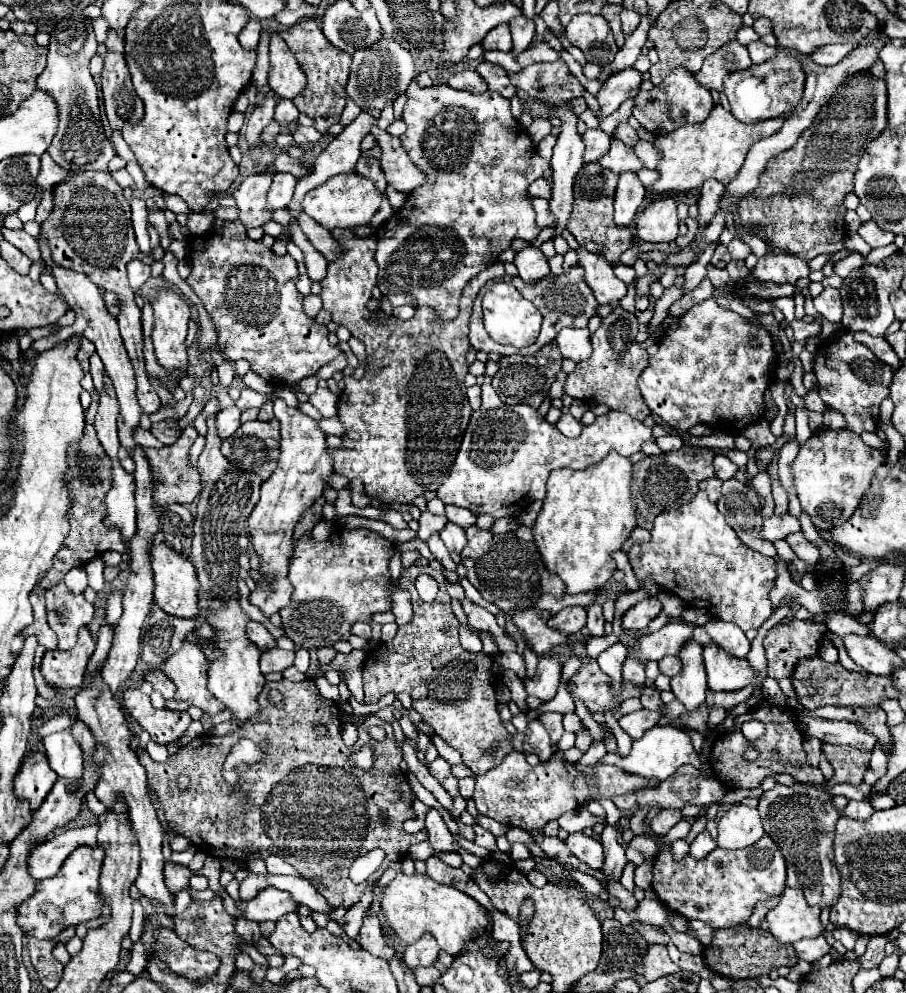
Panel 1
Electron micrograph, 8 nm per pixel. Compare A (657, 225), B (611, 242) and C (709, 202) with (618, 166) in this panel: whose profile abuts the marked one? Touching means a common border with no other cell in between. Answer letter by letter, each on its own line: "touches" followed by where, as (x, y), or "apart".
A: apart
B: touches (607, 169)
C: apart

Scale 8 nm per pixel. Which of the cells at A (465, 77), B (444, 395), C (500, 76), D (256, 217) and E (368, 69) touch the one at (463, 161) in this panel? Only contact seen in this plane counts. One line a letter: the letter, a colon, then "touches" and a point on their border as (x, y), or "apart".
A: touches (465, 90)
B: touches (462, 291)
C: touches (498, 94)
D: apart
E: touches (408, 85)

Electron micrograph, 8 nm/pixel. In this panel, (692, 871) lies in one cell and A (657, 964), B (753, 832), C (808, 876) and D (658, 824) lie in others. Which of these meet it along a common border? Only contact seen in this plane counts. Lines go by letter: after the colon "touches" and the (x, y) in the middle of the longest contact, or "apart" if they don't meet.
A: apart
B: touches (741, 848)
C: touches (782, 855)
D: touches (654, 831)

